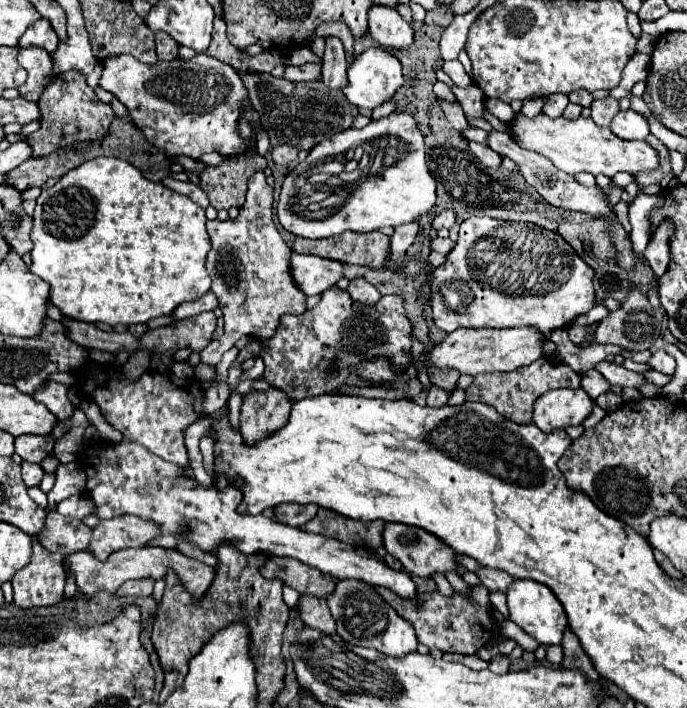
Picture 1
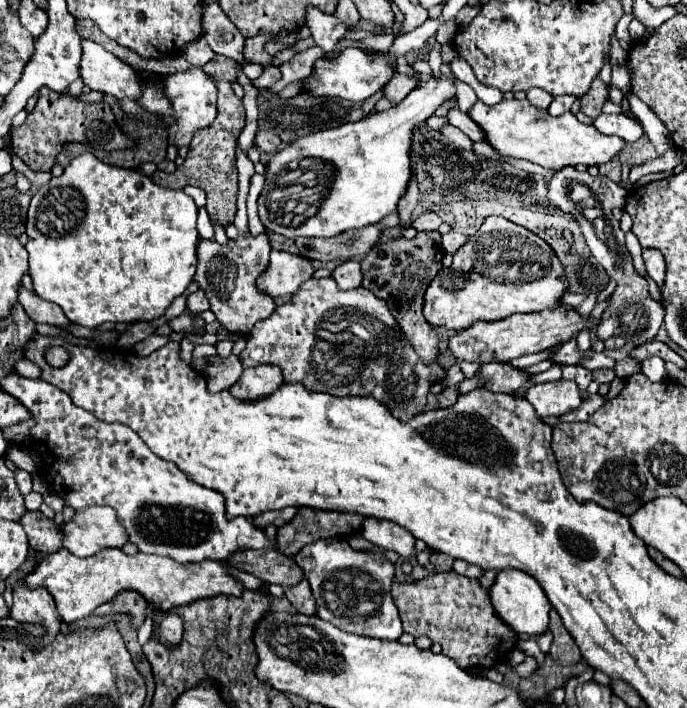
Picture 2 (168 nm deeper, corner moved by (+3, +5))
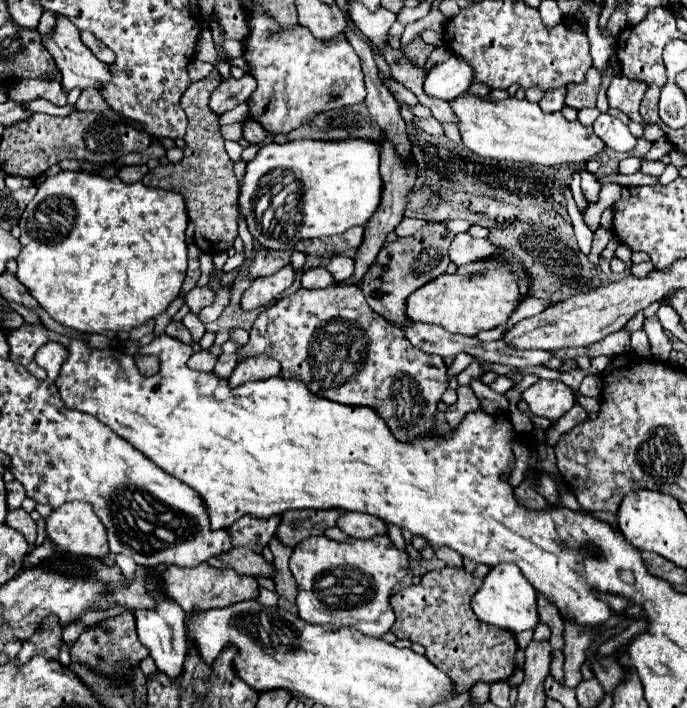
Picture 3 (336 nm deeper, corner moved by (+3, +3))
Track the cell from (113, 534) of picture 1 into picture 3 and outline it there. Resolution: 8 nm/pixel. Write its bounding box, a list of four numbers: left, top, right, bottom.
[46,502,110,556]

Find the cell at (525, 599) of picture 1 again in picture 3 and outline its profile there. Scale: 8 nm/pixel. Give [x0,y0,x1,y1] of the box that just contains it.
[472,564,540,634]

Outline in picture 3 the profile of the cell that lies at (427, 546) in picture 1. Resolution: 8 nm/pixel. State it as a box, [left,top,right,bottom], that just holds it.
[338,512,388,538]

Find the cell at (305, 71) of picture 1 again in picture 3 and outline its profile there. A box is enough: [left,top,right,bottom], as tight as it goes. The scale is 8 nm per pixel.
[210,74,256,114]

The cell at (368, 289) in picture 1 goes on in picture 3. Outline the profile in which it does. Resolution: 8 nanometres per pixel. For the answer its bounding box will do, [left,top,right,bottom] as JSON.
[326,256,354,282]

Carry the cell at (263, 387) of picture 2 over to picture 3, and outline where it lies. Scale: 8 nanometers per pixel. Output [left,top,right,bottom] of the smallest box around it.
[228,356,280,388]

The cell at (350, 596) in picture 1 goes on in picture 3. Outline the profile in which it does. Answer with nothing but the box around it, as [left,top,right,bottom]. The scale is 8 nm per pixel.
[290,536,408,638]

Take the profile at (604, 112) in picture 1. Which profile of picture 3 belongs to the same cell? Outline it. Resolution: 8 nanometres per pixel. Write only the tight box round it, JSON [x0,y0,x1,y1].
[566,68,600,110]

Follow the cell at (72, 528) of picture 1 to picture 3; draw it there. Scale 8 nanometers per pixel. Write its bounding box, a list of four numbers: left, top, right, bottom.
[6,508,36,548]

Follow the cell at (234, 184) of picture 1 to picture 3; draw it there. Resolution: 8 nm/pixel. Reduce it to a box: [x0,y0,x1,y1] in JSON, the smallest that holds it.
[144,72,238,254]

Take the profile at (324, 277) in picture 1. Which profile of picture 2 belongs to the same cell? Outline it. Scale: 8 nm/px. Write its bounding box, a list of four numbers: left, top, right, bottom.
[256,250,314,298]

